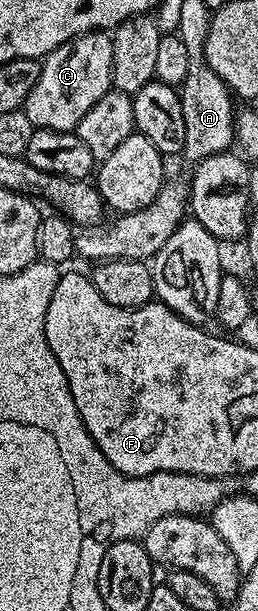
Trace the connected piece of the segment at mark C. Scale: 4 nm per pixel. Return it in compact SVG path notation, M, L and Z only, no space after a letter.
M90 31L79 35L69 43L63 43L57 49L50 51L42 60L37 85L29 93L29 97L23 102L22 110L29 117L29 121L41 131L74 131L75 127L105 97L107 91L112 90L113 84L113 41L106 31Z

